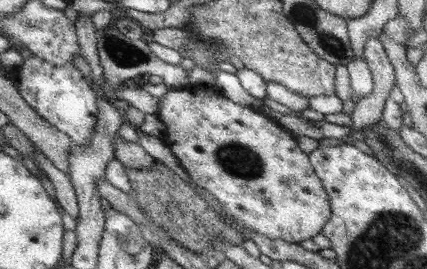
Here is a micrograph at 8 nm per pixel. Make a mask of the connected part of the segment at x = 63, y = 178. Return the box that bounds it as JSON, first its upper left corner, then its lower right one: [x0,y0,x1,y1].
[35,146,81,221]

